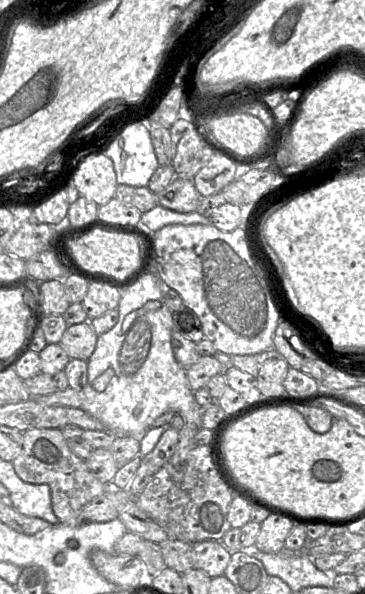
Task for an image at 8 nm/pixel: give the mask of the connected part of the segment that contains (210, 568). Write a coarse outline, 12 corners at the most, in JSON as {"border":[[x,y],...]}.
{"border":[[221,541],[192,544],[193,568],[224,575],[232,553]]}

